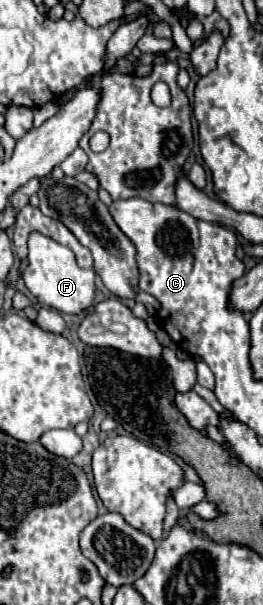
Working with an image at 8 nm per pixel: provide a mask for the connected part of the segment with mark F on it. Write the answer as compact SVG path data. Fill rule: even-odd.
M39 232L29 234L29 256L27 256L27 268L23 270L21 278L29 292L37 298L39 304L51 306L59 312L67 314L81 314L93 304L95 298L95 272L79 268L75 262L75 254L61 246L59 242L51 240L49 236L43 236Z

